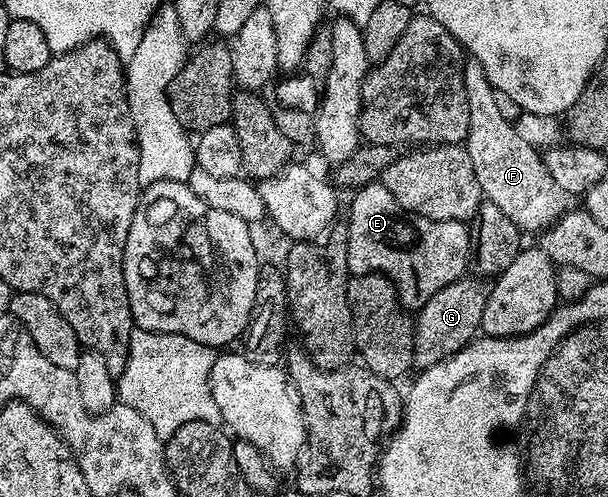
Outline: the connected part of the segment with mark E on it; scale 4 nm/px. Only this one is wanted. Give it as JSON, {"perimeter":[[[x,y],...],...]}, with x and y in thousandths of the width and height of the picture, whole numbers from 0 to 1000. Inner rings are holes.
{"perimeter":[[[628,366],[600,370],[584,380],[579,421],[572,427],[572,545],[579,555],[600,555],[623,547],[651,573],[653,586],[673,614],[689,614],[707,602],[720,584],[740,575],[740,567],[758,561],[773,539],[773,517],[780,507],[780,475],[771,453],[760,443],[709,443],[681,435],[655,414],[648,390],[635,382]]]}

